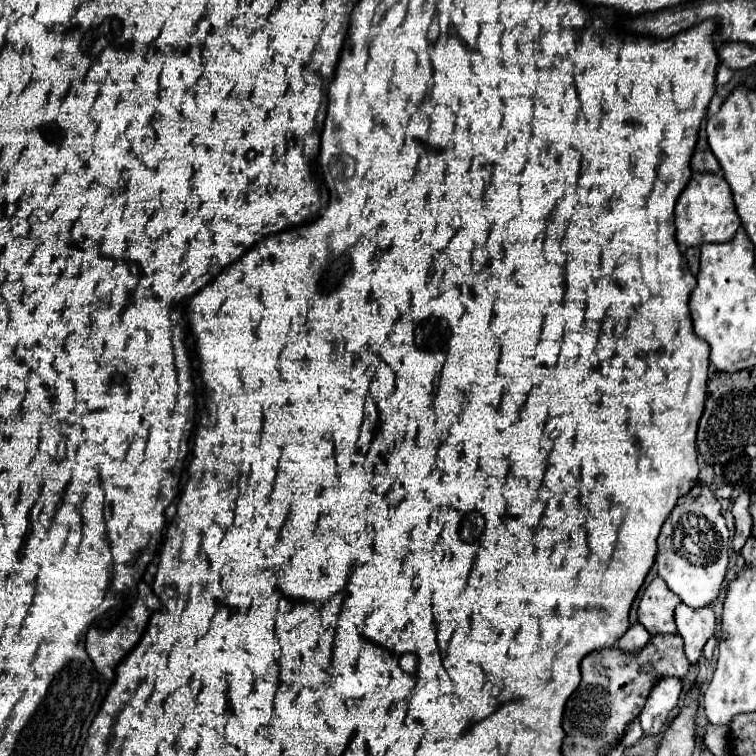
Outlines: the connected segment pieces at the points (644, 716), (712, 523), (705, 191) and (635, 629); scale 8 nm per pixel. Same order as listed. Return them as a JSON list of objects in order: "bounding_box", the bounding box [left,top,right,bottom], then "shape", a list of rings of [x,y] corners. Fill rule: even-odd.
[{"bounding_box":[639,677,681,735],"shape":[[[669,677],[667,681],[659,681],[659,685],[651,689],[651,697],[647,697],[647,705],[639,715],[645,735],[657,735],[663,729],[671,709],[677,707],[681,687],[681,679]]]},{"bounding_box":[657,483,729,607],"shape":[[[699,483],[687,495],[679,497],[675,509],[661,527],[657,545],[657,573],[667,587],[689,607],[711,605],[721,591],[727,571],[729,531],[721,515],[721,505],[707,485]]]},{"bounding_box":[675,173,741,247],"shape":[[[693,173],[689,185],[677,199],[675,205],[675,227],[677,243],[683,247],[695,247],[701,243],[725,243],[739,229],[741,219],[733,205],[733,195],[723,177],[711,173]]]},{"bounding_box":[617,623,651,653],"shape":[[[639,623],[631,625],[629,631],[619,639],[617,647],[623,649],[625,653],[639,653],[639,649],[643,649],[643,645],[647,645],[647,641],[651,639],[651,635],[647,633],[647,629]]]}]

